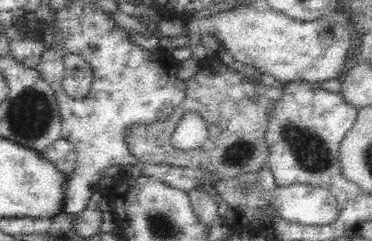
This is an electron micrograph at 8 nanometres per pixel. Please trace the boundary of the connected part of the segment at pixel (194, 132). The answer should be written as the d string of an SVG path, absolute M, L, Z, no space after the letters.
M187 112L176 125L171 136L174 148L192 150L200 146L207 138L207 128L204 119L194 112Z

